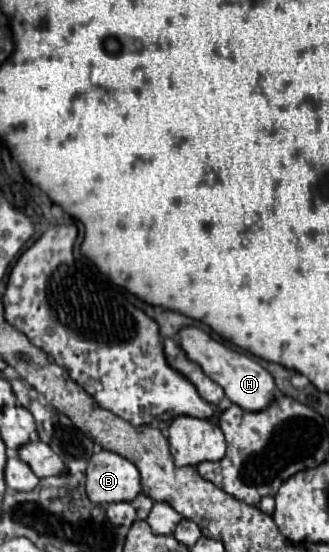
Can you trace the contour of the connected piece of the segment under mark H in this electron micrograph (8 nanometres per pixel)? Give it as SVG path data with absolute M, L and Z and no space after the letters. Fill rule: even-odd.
M183 326L179 330L179 346L185 350L187 358L195 364L201 366L201 370L213 380L217 382L223 390L225 390L225 396L241 406L243 410L249 410L249 412L257 412L257 410L263 410L269 406L269 402L275 398L275 382L273 382L273 376L259 364L255 362L253 358L241 354L241 352L235 352L231 350L229 346L213 340L207 332L203 332L201 328L195 328L195 326Z

